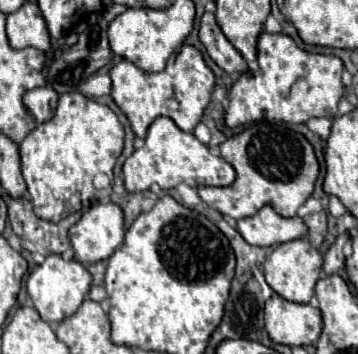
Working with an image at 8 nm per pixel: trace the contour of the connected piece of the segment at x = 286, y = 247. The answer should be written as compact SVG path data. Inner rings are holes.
M294 239L278 245L264 261L264 277L266 283L284 299L294 303L308 303L314 295L314 285L320 279L322 255L316 247L310 245L308 239Z

